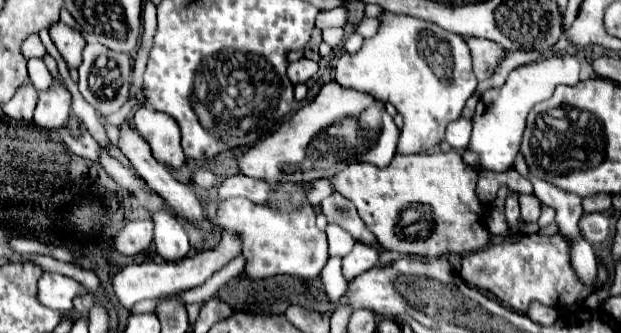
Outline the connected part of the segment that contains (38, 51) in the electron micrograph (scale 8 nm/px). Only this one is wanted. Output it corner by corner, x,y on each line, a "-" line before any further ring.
29,34
23,44
21,44
21,54
25,60
31,60
31,58
45,58
47,50
45,46
41,44
41,38
37,34

